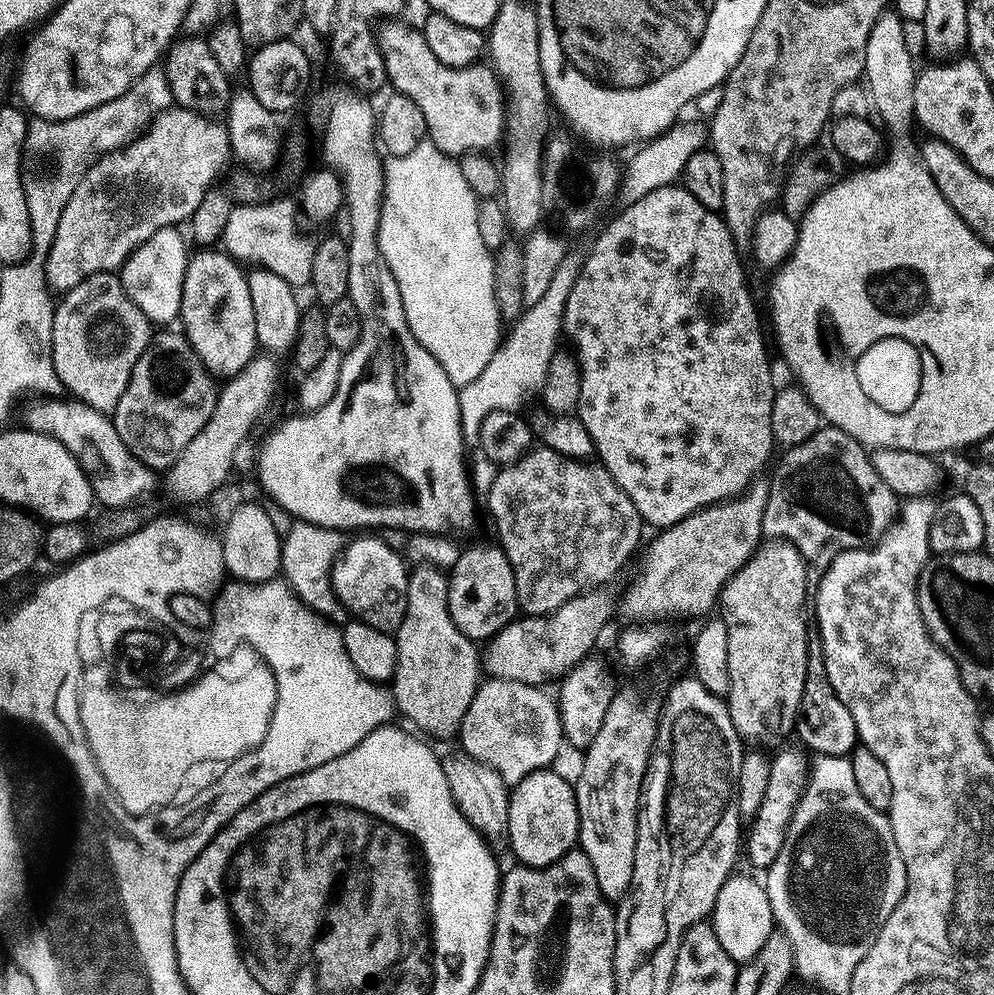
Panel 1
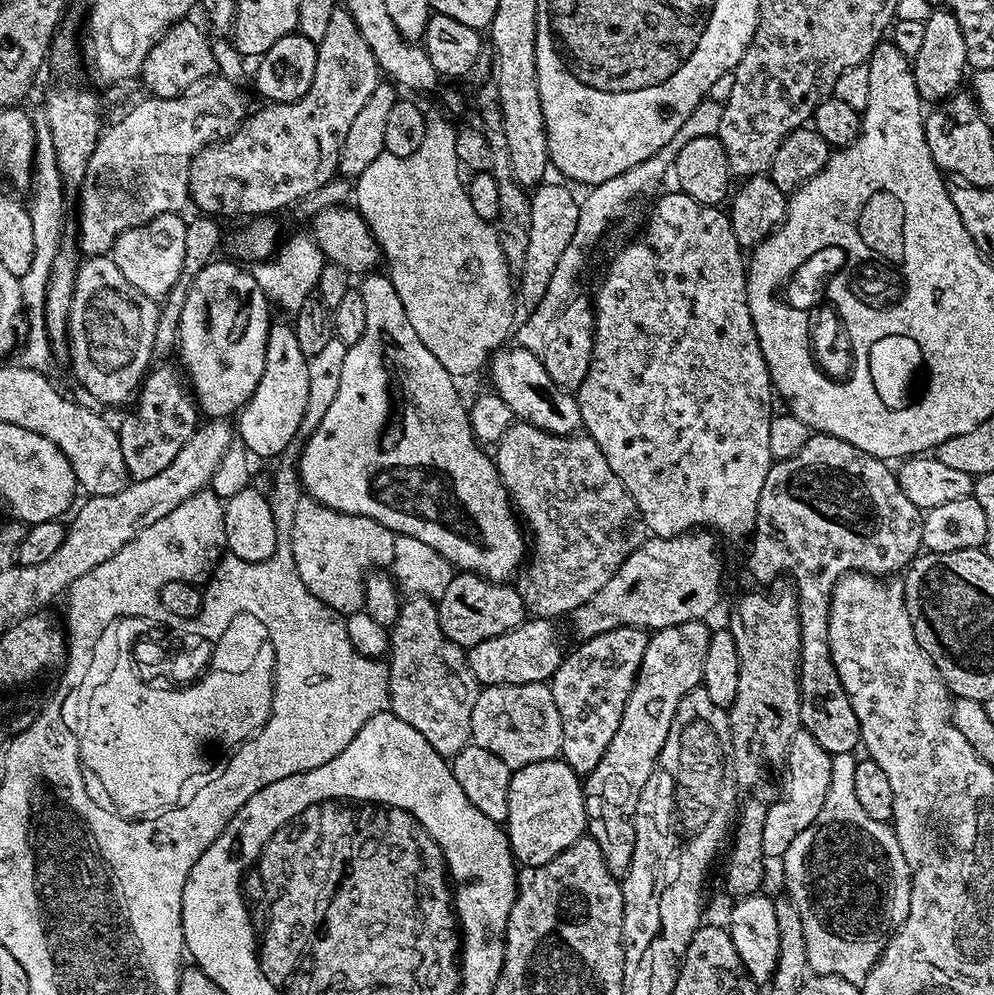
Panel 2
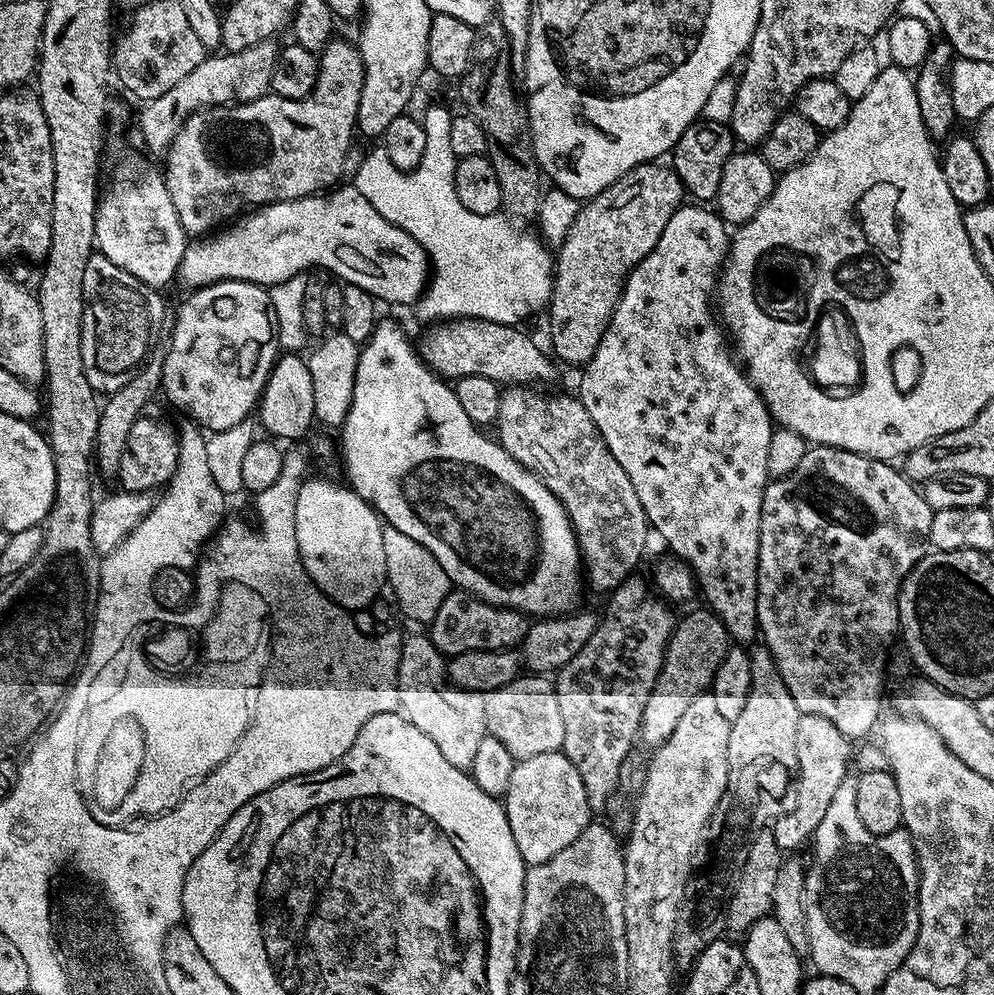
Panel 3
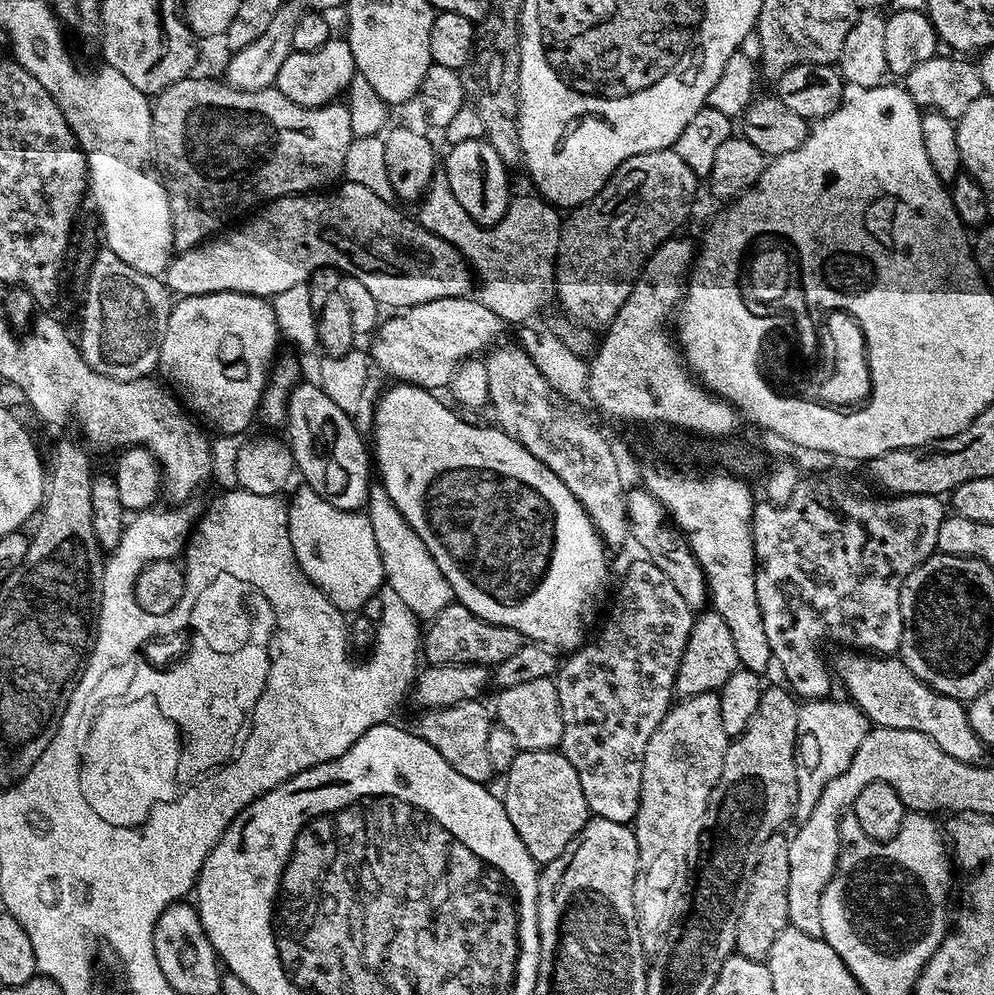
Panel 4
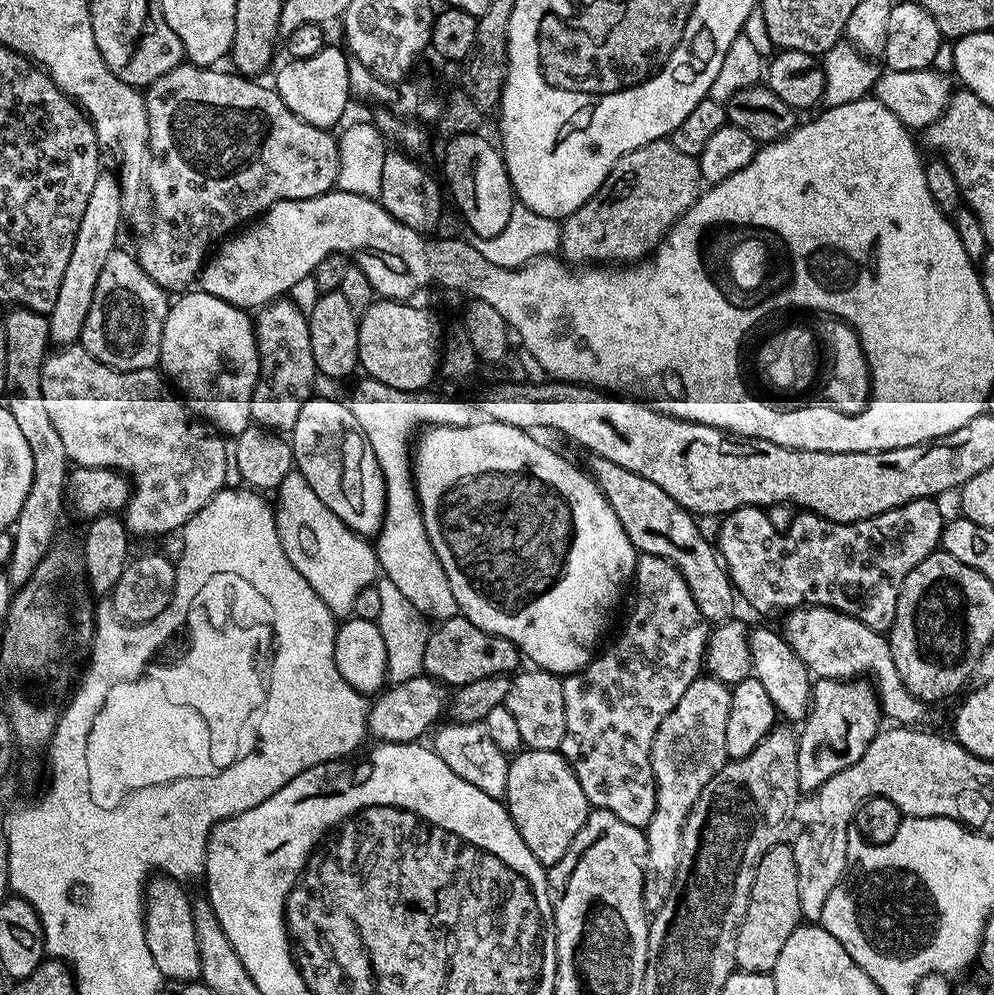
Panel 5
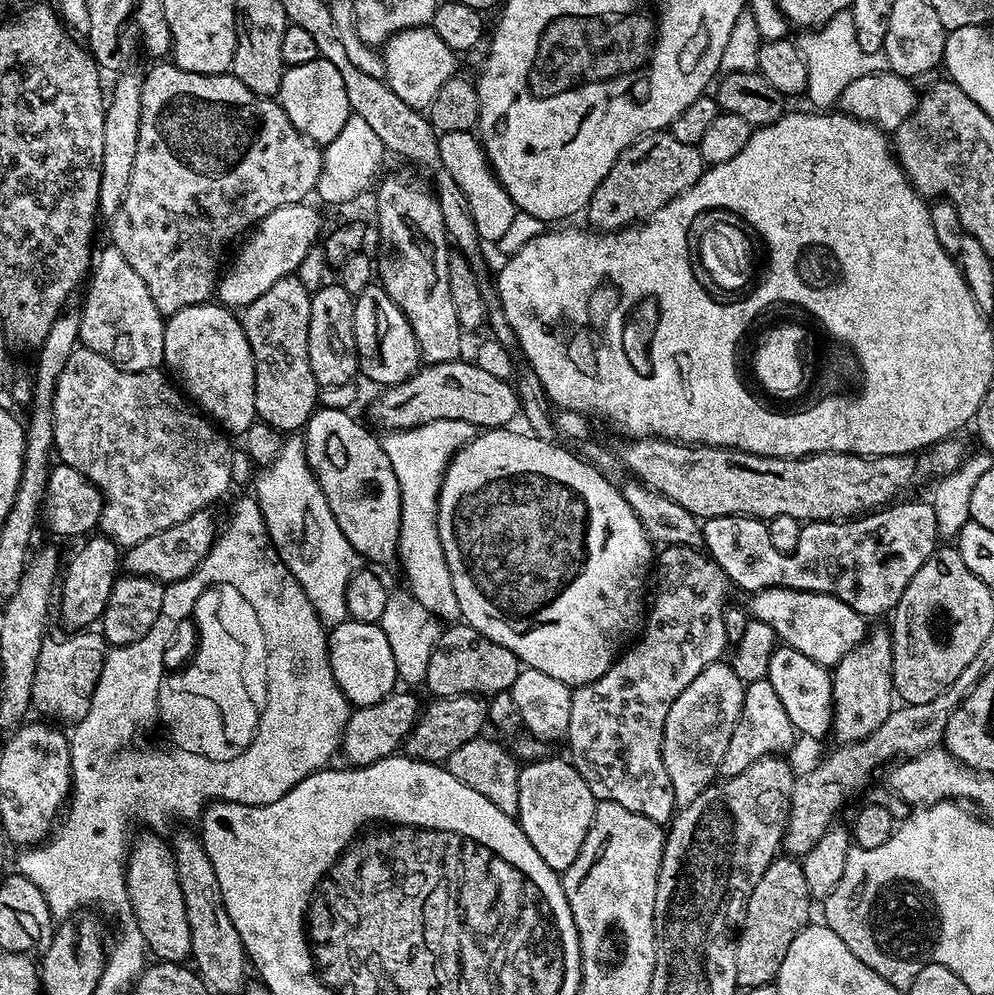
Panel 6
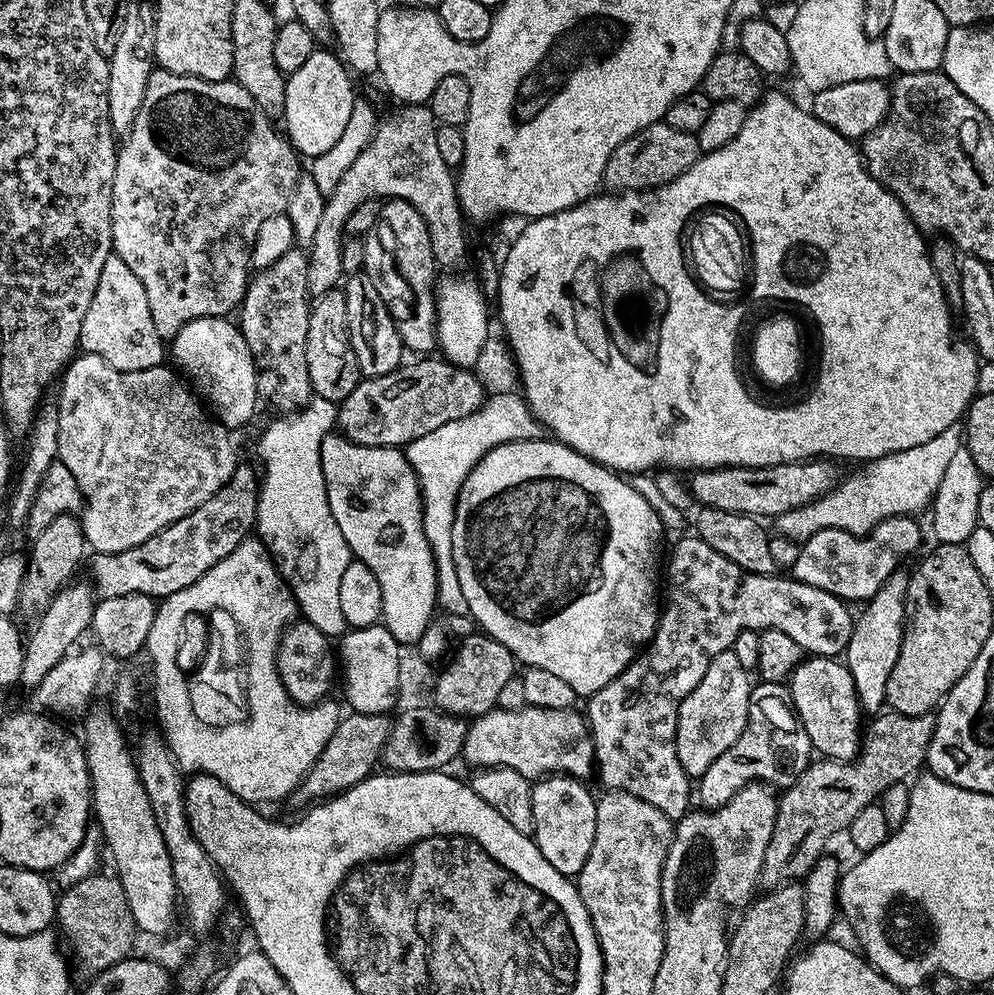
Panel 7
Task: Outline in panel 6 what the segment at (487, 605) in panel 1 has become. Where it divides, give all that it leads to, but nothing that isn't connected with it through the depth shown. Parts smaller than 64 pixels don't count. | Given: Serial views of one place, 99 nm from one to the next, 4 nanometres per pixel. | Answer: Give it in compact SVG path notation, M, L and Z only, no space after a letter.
M456 622L441 631L434 654L430 654L430 667L426 669L424 684L432 691L433 697L474 694L490 698L499 692L511 690L521 667L520 659L506 650L506 646L490 642L486 634L474 630L469 624Z

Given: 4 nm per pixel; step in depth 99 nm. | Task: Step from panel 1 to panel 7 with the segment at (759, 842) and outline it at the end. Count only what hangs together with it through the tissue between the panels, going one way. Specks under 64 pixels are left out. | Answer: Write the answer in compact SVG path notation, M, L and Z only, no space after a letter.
M904 570L890 574L890 578L882 582L878 594L871 596L861 607L864 609L860 616L858 612L852 621L850 642L842 653L842 660L850 670L854 690L865 713L879 713L886 704L886 682L890 680L890 670L894 670L894 662L898 662L898 650L902 650L908 577L909 573Z

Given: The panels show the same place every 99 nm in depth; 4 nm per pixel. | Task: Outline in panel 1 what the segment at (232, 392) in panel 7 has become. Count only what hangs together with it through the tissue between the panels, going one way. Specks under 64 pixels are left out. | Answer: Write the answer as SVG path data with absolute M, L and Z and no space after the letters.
M200 250L197 256L195 253L189 259L188 269L184 275L182 306L178 320L179 323L184 323L183 331L192 341L192 349L200 353L208 371L217 378L231 378L238 375L258 352L254 302L250 298L250 286L245 269L224 250L212 251L216 250Z

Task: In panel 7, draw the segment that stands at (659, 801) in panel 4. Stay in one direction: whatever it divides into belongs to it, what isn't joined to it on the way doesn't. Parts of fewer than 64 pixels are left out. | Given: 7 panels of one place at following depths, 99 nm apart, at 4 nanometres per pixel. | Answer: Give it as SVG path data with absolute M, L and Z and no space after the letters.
M730 650L723 652L712 657L698 686L694 686L694 690L686 694L682 706L678 706L676 753L682 770L689 778L706 774L710 765L722 758L722 754L726 754L726 750L738 742L742 730L746 730L750 694L754 687L753 681L748 681L748 678L750 672L742 668L737 655Z

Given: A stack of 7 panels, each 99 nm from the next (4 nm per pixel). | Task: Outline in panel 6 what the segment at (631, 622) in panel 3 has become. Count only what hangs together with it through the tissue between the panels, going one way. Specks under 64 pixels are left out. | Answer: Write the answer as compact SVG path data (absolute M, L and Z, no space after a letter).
M670 544L663 550L665 552L661 556L659 553L654 564L656 597L653 600L651 597L650 607L647 609L646 619L643 621L642 631L639 633L638 639L631 646L625 647L621 651L620 655L616 657L616 661L610 666L610 670L606 670L606 674L602 674L602 678L598 678L592 684L581 684L572 688L570 726L566 733L569 752L567 755L570 757L570 762L578 770L578 774L582 774L582 782L586 782L586 786L590 786L590 794L594 794L597 801L613 800L618 802L618 806L626 806L626 810L634 810L634 814L642 814L646 818L658 822L661 826L667 825L678 811L678 805L674 798L674 786L670 782L670 774L666 774L666 766L662 762L662 742L664 741L666 714L670 714L670 706L674 706L674 698L678 698L678 694L682 694L682 690L686 690L686 686L690 686L690 682L694 682L694 678L698 678L698 674L702 670L706 670L706 666L717 663L723 657L720 655L723 654L724 648L726 652L730 644L727 640L726 622L724 621L724 611L726 609L724 599L728 596L730 581L724 575L724 571L712 561L711 556L697 550L695 547Z

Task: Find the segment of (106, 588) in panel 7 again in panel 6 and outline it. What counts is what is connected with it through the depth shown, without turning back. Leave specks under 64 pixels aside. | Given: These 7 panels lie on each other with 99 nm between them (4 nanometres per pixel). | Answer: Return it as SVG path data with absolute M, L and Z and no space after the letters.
M211 511L195 512L182 522L162 530L158 534L150 534L142 538L142 542L127 545L122 552L122 568L125 573L133 576L148 576L165 585L176 580L185 579L203 562L218 535L216 520Z

